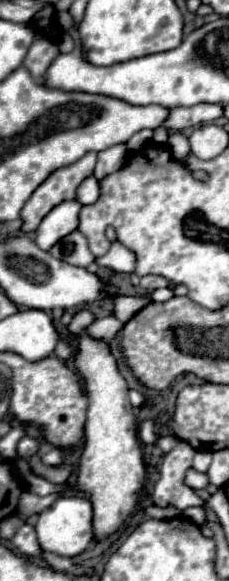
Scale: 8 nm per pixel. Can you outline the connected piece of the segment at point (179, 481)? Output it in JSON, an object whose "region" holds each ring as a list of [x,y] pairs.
{"region":[[[179,442],[171,452],[165,454],[159,468],[159,480],[153,486],[153,504],[167,508],[175,506],[177,510],[187,510],[189,506],[201,506],[203,500],[195,494],[193,488],[185,486],[185,472],[191,468],[195,450],[187,442]]]}

